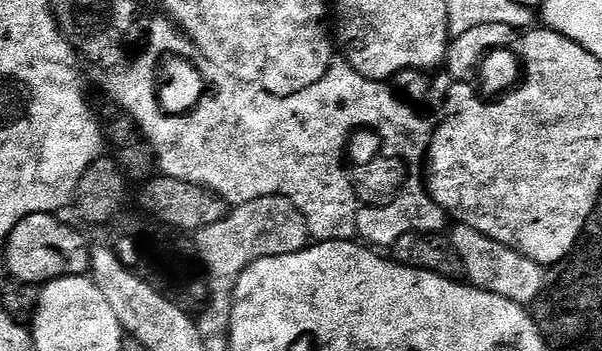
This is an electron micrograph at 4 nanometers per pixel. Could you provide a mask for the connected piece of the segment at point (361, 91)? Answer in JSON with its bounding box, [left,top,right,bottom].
[107,20,448,248]

